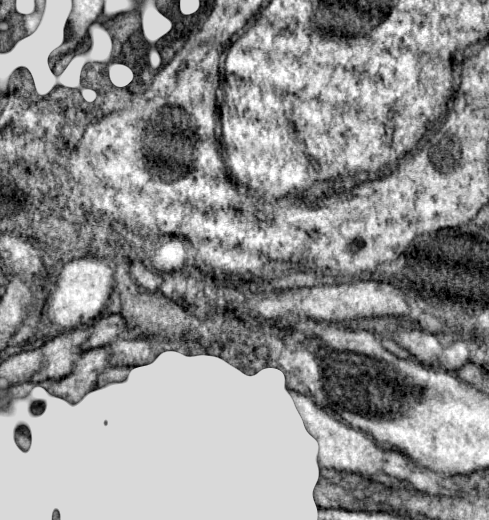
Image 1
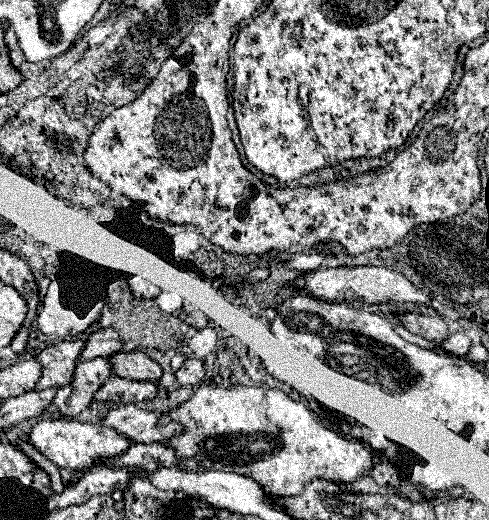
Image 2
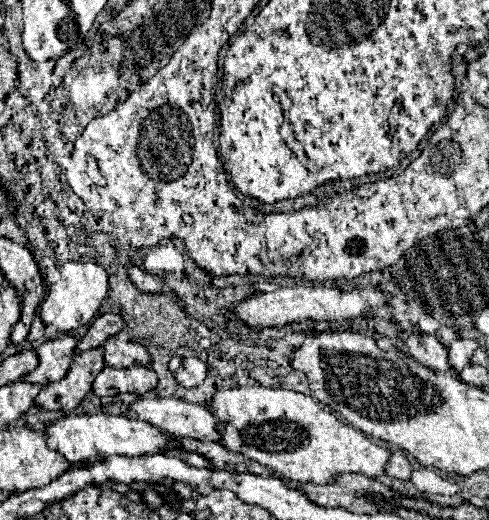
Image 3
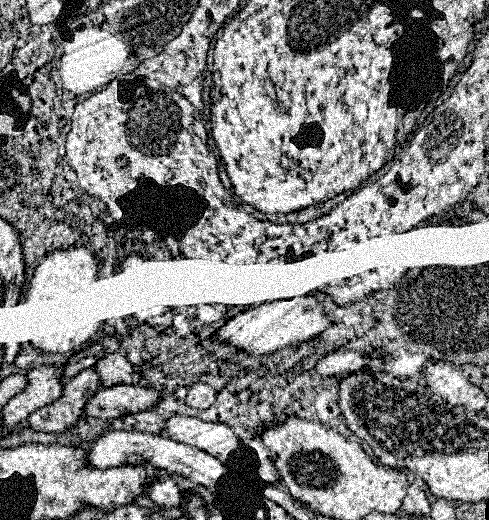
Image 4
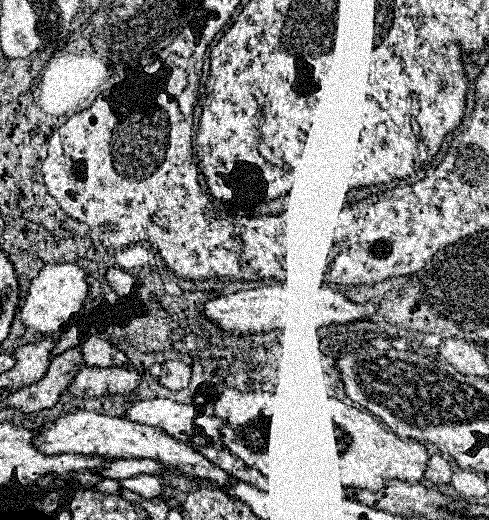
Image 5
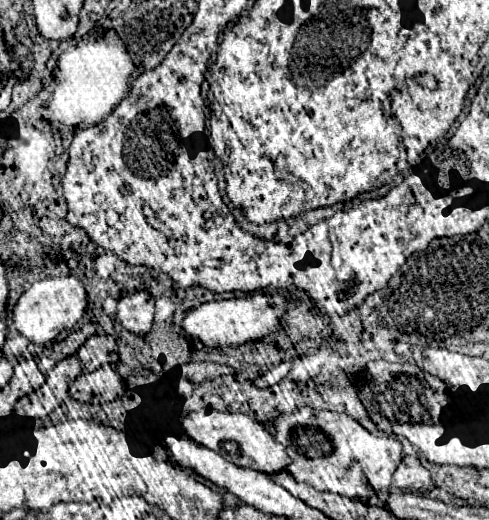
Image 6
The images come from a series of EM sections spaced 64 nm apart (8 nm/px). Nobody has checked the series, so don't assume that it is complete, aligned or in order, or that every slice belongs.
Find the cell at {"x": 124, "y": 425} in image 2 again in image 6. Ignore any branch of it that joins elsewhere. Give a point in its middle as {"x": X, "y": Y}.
{"x": 247, "y": 444}

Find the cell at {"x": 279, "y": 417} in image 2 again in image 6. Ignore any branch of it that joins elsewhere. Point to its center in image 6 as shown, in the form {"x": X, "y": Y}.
{"x": 332, "y": 452}

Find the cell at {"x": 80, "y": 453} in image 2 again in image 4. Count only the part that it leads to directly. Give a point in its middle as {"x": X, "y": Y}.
{"x": 117, "y": 449}

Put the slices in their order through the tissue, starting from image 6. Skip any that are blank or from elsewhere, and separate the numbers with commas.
6, 4, 5, 3, 1, 2

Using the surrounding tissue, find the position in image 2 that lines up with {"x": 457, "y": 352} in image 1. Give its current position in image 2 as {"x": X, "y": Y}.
{"x": 469, "y": 338}

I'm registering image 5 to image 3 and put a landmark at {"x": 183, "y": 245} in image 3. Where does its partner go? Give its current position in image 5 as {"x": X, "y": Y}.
{"x": 158, "y": 243}

